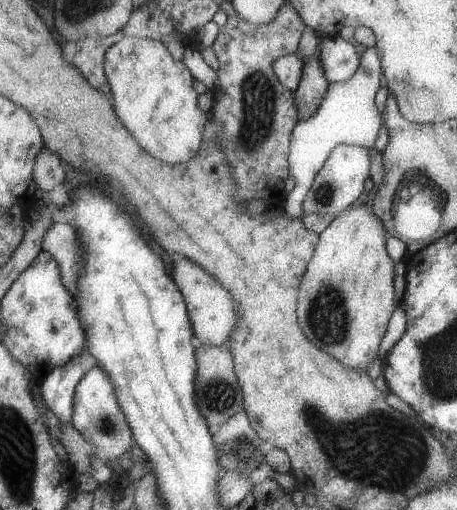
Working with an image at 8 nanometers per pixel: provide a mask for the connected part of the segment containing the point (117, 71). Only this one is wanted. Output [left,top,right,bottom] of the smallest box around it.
[105,37,210,165]

